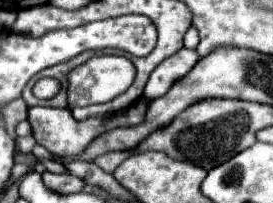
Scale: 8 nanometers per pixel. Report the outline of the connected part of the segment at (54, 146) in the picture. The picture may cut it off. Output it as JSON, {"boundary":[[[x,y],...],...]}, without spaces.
{"boundary":[[[141,98],[137,104],[129,106],[127,110],[121,110],[119,114],[107,114],[103,118],[89,118],[87,122],[75,122],[75,118],[71,116],[69,108],[29,108],[29,122],[33,126],[33,136],[37,140],[37,144],[45,146],[51,154],[57,156],[75,156],[81,154],[85,150],[85,146],[99,134],[119,128],[119,126],[137,126],[145,120],[145,112],[147,112],[149,102],[145,98]]]}

